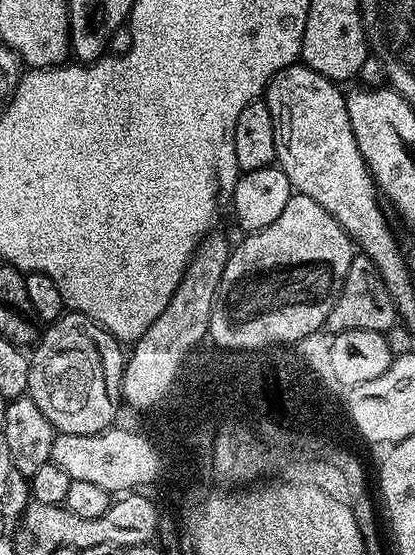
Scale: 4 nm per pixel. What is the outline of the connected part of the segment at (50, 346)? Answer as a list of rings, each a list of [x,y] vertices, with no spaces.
[[[62,313],[54,323],[42,330],[29,355],[29,372],[27,373],[27,392],[30,399],[39,405],[43,417],[51,421],[54,431],[58,433],[79,433],[94,435],[107,431],[114,426],[117,406],[122,406],[121,375],[125,372],[126,356],[121,355],[122,344],[113,338],[110,331],[104,331],[95,321],[86,315]]]

